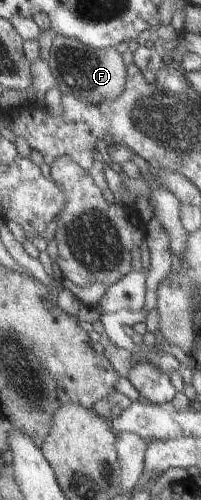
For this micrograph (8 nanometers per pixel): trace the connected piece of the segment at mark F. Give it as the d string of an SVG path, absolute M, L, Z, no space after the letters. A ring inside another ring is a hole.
M53 35L47 63L60 94L71 94L75 98L81 98L83 102L97 104L105 98L115 98L123 92L126 68L113 47L91 49L75 38Z

